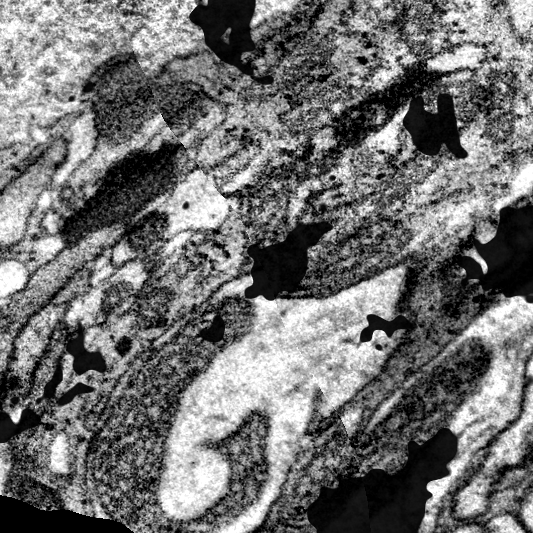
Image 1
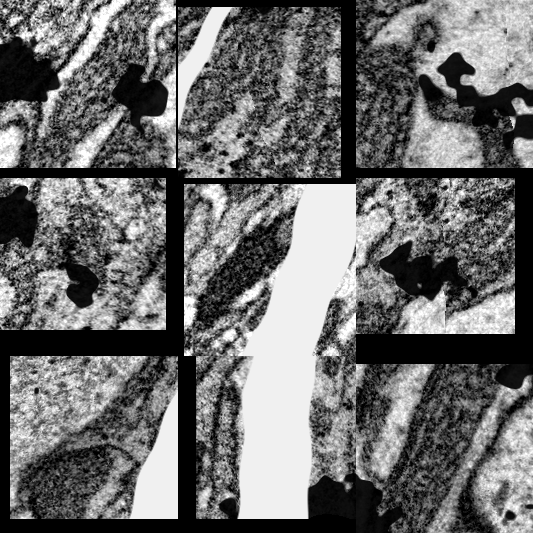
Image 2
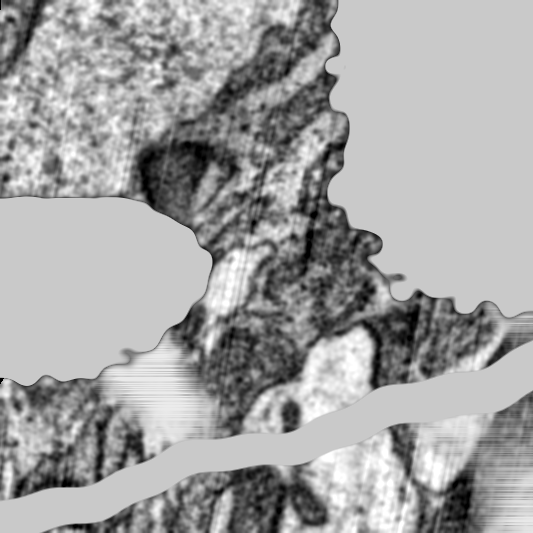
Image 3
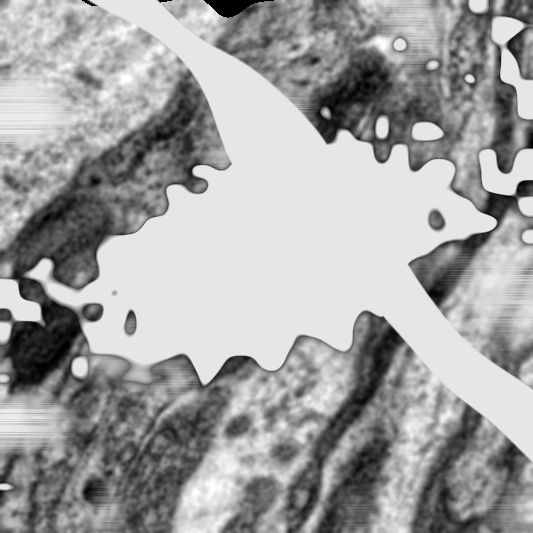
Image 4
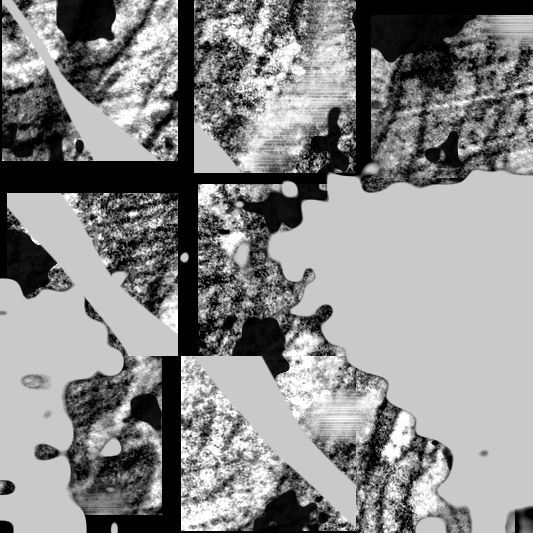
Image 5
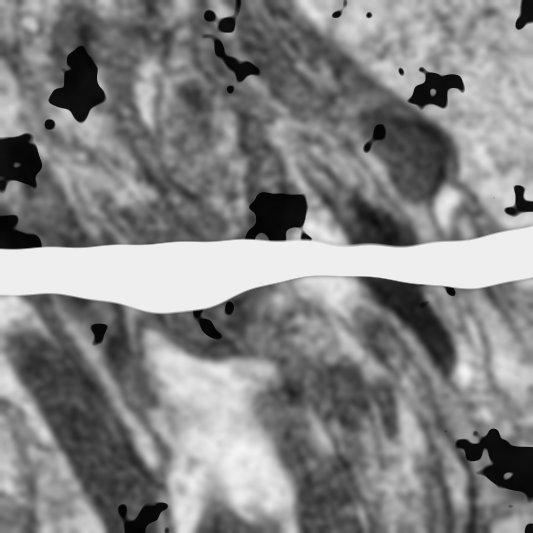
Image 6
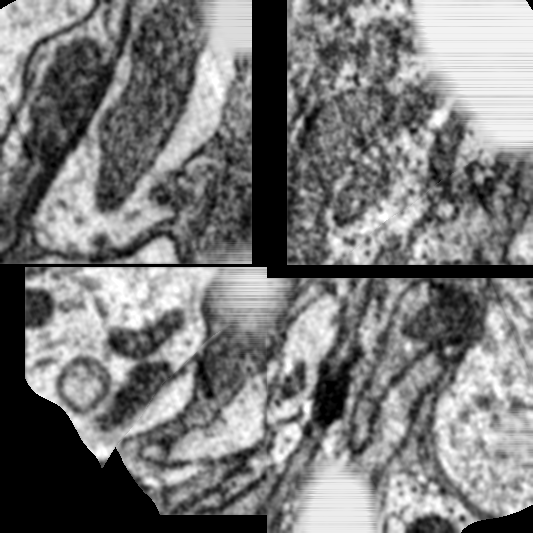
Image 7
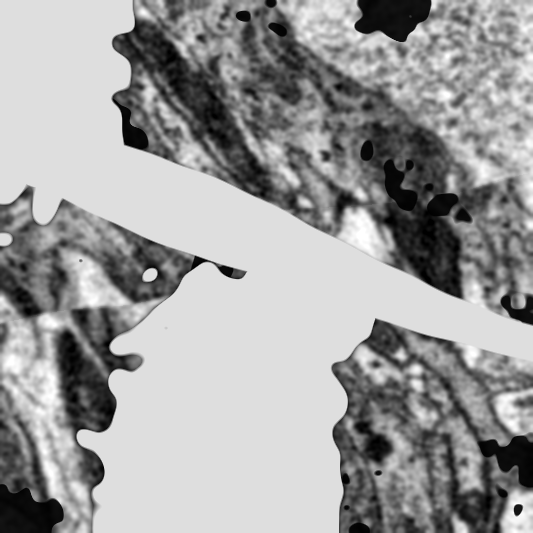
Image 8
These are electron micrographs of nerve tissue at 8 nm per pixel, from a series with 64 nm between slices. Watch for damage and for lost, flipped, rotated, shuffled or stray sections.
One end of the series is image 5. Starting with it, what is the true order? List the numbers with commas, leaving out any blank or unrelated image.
5, 7, 3, 2, 6, 1, 8, 4

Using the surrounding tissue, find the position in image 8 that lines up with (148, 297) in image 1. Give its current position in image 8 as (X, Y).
(367, 398)

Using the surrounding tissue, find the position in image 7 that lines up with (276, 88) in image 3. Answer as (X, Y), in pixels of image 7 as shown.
(496, 169)

